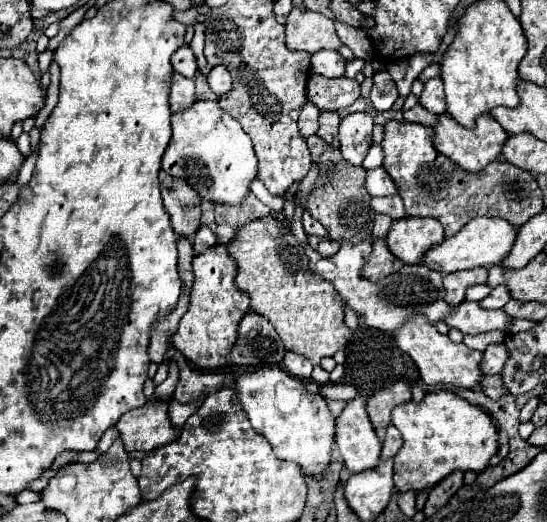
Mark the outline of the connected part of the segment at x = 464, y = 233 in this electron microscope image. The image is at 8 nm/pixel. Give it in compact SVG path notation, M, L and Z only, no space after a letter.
M475 217L471 219L457 235L445 239L441 245L429 249L423 257L423 263L429 269L439 269L443 275L461 271L461 269L473 269L473 267L491 267L501 263L509 251L513 249L517 239L517 227L509 225L509 221L499 217Z

